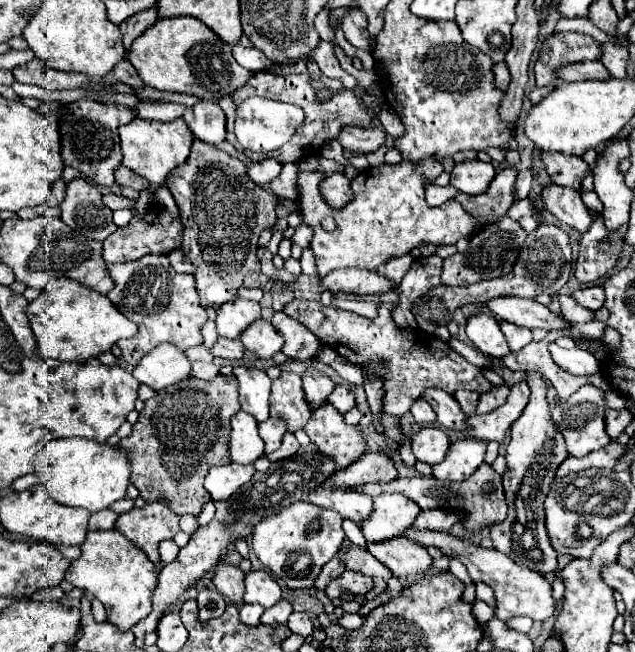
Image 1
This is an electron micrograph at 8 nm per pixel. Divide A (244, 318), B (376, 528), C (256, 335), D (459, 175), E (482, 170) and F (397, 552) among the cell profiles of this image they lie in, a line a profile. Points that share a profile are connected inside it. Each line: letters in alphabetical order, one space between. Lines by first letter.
A
B
C
D E
F

